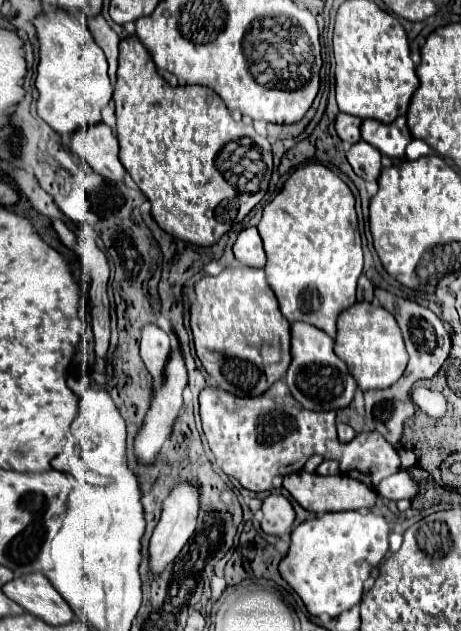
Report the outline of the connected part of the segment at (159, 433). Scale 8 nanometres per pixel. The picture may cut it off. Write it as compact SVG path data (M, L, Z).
M176 345L170 351L168 365L164 367L164 381L154 387L154 395L152 395L152 401L150 401L150 409L144 417L144 425L138 429L136 439L134 439L134 455L136 455L140 465L152 465L156 455L160 453L162 445L166 443L166 439L170 439L172 425L174 425L178 411L182 407L182 391L184 391L186 383L188 383L188 373L186 373L184 357L182 357L182 351L180 351L180 345Z

